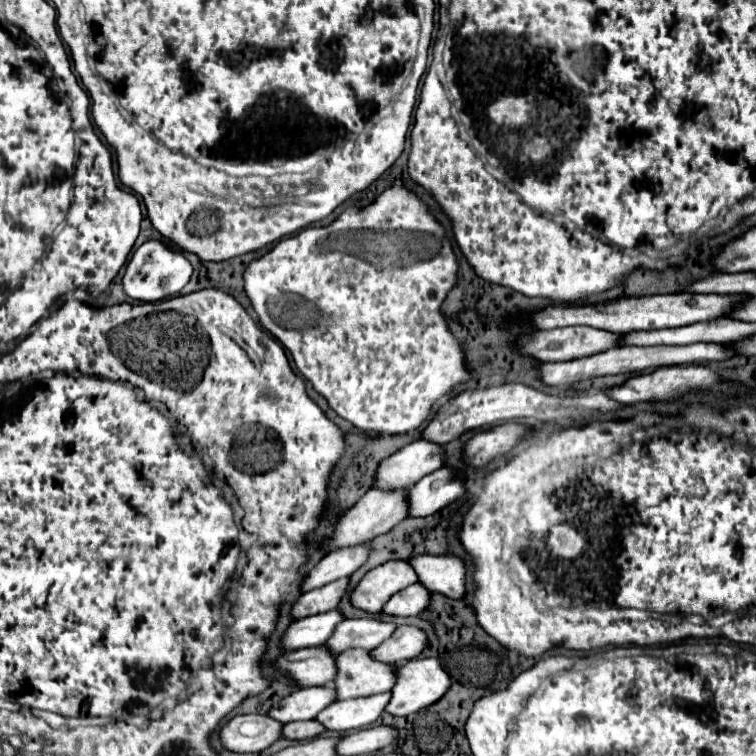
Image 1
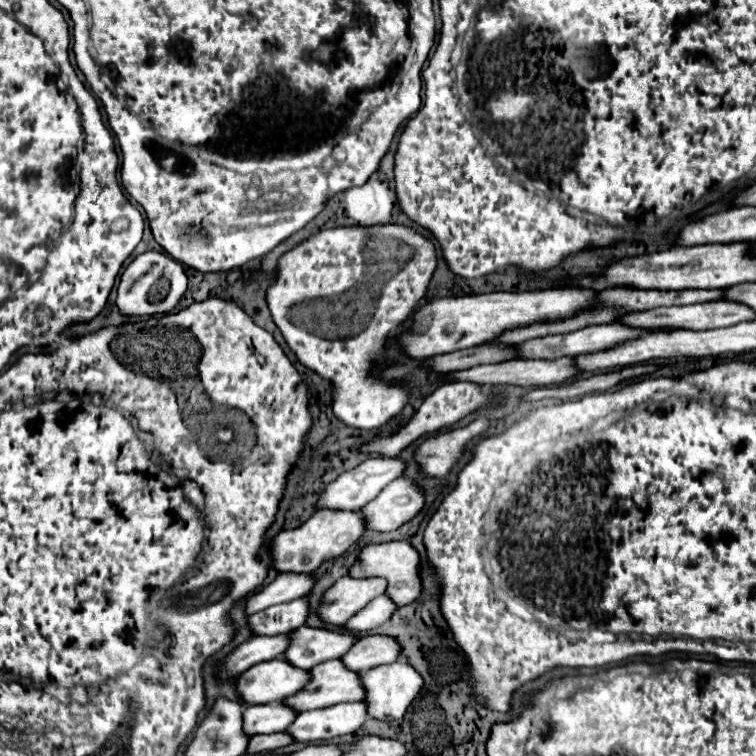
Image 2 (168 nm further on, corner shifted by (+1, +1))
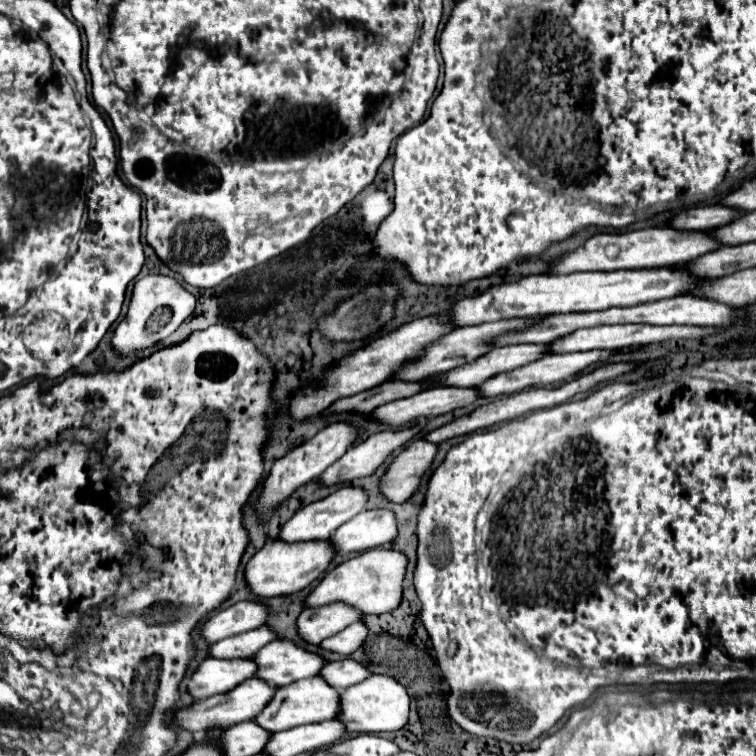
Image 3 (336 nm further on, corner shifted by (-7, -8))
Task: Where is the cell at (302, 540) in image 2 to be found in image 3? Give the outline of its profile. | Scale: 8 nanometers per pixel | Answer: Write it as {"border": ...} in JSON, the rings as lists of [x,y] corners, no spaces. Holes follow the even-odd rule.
{"border":[[[270,540],[244,566],[246,584],[250,586],[252,594],[262,596],[262,598],[300,592],[300,590],[308,588],[326,570],[326,566],[330,564],[330,560],[334,556],[332,550],[334,548],[330,542],[296,542],[296,544],[282,542],[280,544],[278,540]]]}

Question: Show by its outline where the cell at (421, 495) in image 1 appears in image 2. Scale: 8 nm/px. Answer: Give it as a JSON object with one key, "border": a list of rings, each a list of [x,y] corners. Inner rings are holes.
{"border":[[[400,477],[384,487],[384,491],[360,511],[366,517],[368,529],[394,531],[400,525],[412,521],[424,509],[424,505],[426,495],[420,483],[408,477]]]}

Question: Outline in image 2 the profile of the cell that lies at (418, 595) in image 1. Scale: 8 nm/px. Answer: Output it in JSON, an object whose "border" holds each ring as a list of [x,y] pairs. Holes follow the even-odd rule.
{"border":[[[380,595],[376,599],[372,599],[364,611],[358,611],[344,627],[352,633],[362,633],[368,629],[376,629],[380,625],[384,625],[386,621],[390,621],[390,617],[396,613],[398,605],[392,603],[392,599],[388,599],[388,595]]]}

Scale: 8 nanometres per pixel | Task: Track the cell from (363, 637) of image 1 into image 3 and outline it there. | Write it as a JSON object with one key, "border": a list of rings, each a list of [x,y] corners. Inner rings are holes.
{"border":[[[272,640],[272,644],[266,644],[256,656],[250,656],[250,658],[254,658],[256,666],[258,666],[254,678],[268,680],[268,684],[276,684],[276,686],[286,686],[296,680],[316,676],[320,672],[320,668],[324,666],[324,660],[318,654],[308,652],[288,640]]]}

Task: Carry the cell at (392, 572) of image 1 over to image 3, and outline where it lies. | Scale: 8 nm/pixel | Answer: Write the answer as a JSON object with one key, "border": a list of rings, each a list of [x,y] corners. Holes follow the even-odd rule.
{"border":[[[330,604],[330,606],[324,606],[324,608],[308,608],[304,610],[298,620],[296,620],[296,630],[300,634],[300,638],[306,642],[306,644],[320,644],[324,638],[330,638],[334,634],[338,634],[340,630],[344,630],[348,624],[360,620],[360,612],[354,610],[354,608],[348,608],[346,604]]]}

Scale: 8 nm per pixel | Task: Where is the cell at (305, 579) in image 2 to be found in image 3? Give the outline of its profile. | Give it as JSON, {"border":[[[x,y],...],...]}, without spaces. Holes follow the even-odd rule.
{"border":[[[238,602],[222,612],[214,612],[200,626],[200,634],[206,642],[214,644],[222,638],[242,634],[254,628],[260,628],[266,620],[266,608],[256,602]]]}

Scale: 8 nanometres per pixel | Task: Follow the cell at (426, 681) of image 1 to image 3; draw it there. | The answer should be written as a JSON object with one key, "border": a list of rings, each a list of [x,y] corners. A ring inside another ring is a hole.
{"border":[[[368,676],[364,682],[354,684],[352,688],[346,688],[340,692],[342,700],[342,712],[340,722],[344,724],[346,732],[358,732],[358,734],[376,734],[376,732],[390,732],[400,730],[408,722],[408,710],[410,710],[410,696],[404,686],[398,684],[398,680],[390,676]]]}

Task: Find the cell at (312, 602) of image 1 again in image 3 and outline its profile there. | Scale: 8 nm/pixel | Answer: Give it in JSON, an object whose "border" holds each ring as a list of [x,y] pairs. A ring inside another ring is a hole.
{"border":[[[260,626],[260,628],[254,628],[250,632],[236,634],[236,636],[230,636],[230,638],[224,638],[224,640],[212,644],[208,648],[208,656],[210,658],[222,658],[222,660],[248,658],[248,656],[256,654],[264,644],[272,642],[274,638],[276,638],[276,634],[270,628]]]}

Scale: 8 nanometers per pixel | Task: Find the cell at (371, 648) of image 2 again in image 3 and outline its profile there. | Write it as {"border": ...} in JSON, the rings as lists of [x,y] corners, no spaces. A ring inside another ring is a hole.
{"border":[[[344,658],[344,660],[338,660],[338,662],[324,664],[324,668],[318,674],[324,676],[324,680],[328,680],[328,684],[332,684],[332,688],[346,690],[346,688],[366,680],[366,676],[370,672],[364,668],[364,664],[358,664],[356,660]]]}

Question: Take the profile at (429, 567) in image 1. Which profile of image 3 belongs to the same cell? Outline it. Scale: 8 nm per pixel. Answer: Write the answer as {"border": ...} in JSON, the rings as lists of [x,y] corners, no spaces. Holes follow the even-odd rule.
{"border":[[[370,550],[352,560],[338,564],[328,572],[322,582],[304,598],[304,608],[322,608],[334,602],[348,604],[362,614],[384,614],[400,606],[402,600],[402,580],[406,570],[406,556],[398,550]]]}

